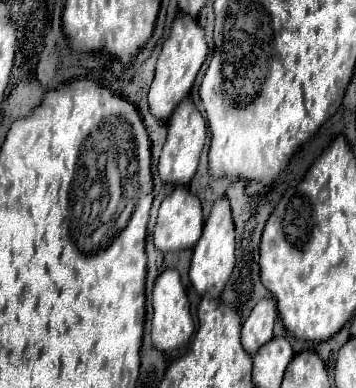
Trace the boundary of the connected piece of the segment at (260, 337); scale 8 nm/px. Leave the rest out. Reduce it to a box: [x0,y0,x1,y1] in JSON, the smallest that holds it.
[241,299,277,355]

